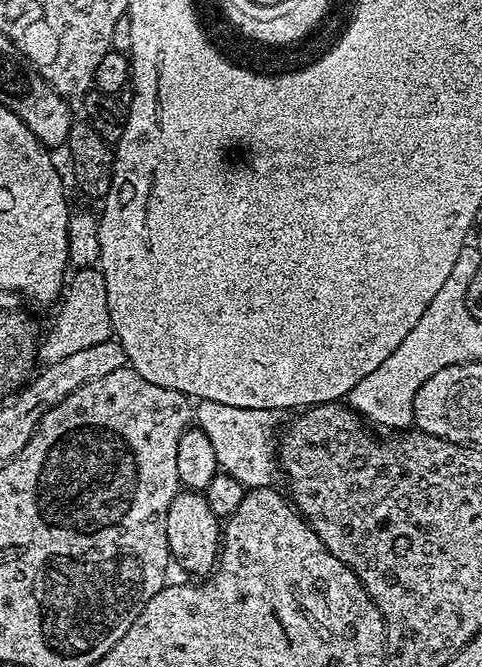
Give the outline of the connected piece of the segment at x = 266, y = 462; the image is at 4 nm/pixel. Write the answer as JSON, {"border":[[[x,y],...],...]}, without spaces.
{"border":[[[199,401],[194,418],[213,443],[221,471],[242,482],[245,489],[271,487],[278,476],[278,433],[284,422],[281,409],[250,410],[249,407],[223,405],[222,402]]]}

